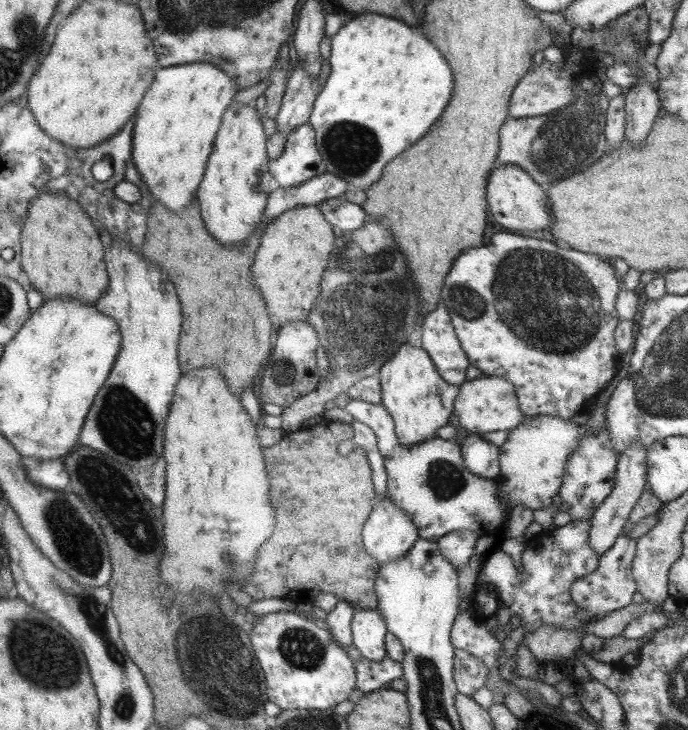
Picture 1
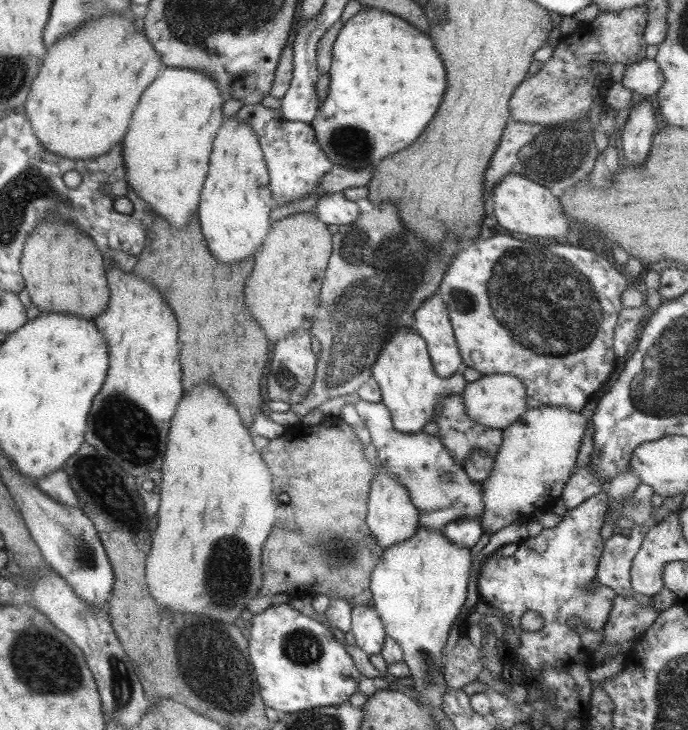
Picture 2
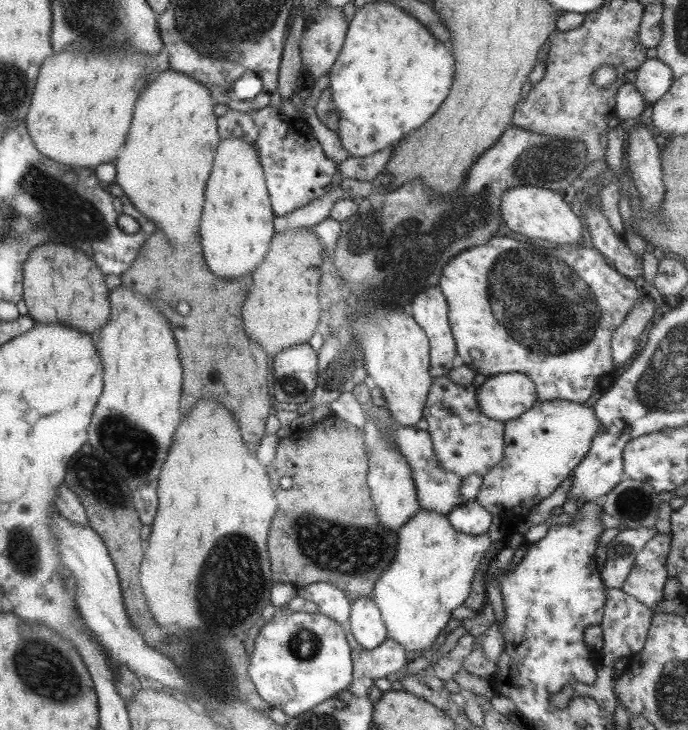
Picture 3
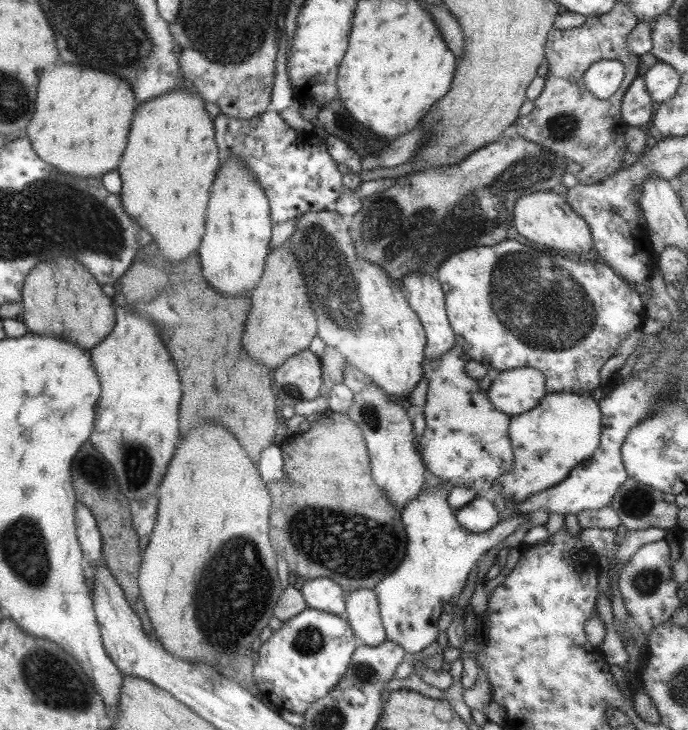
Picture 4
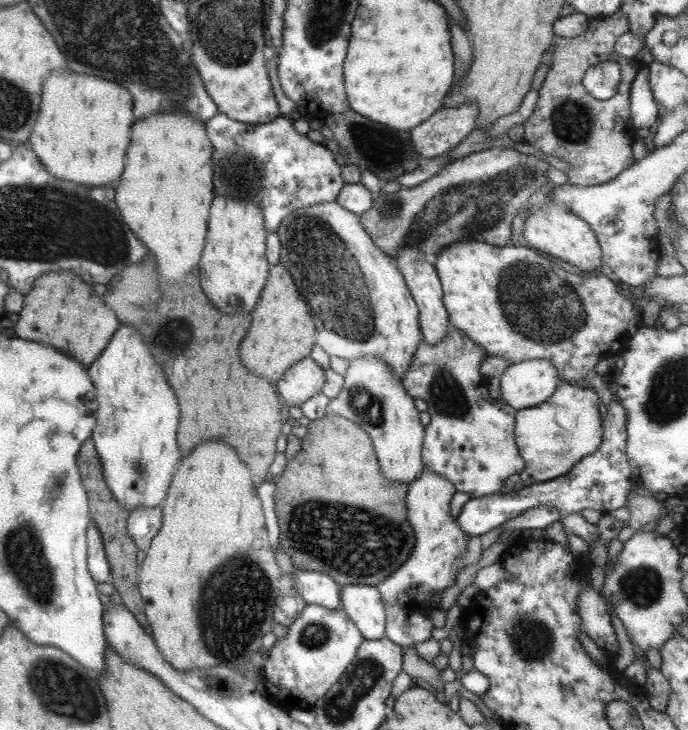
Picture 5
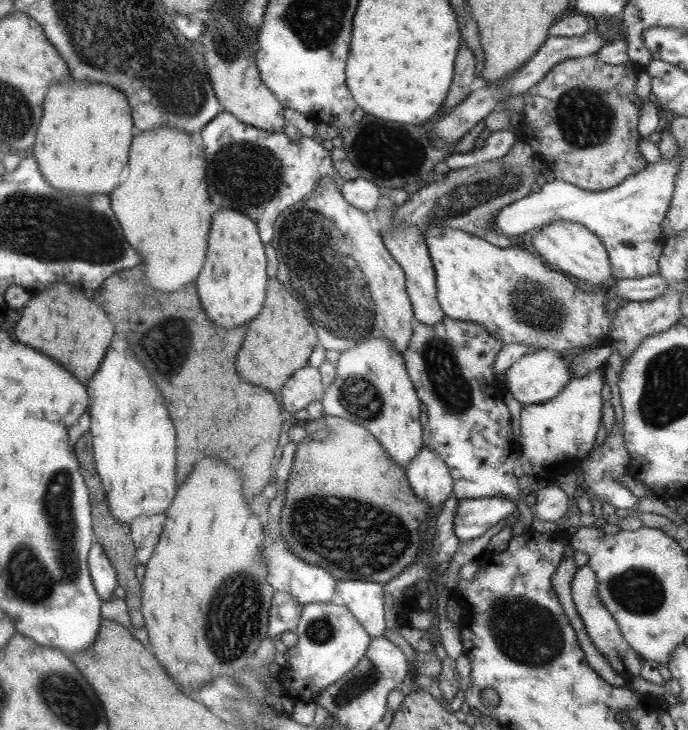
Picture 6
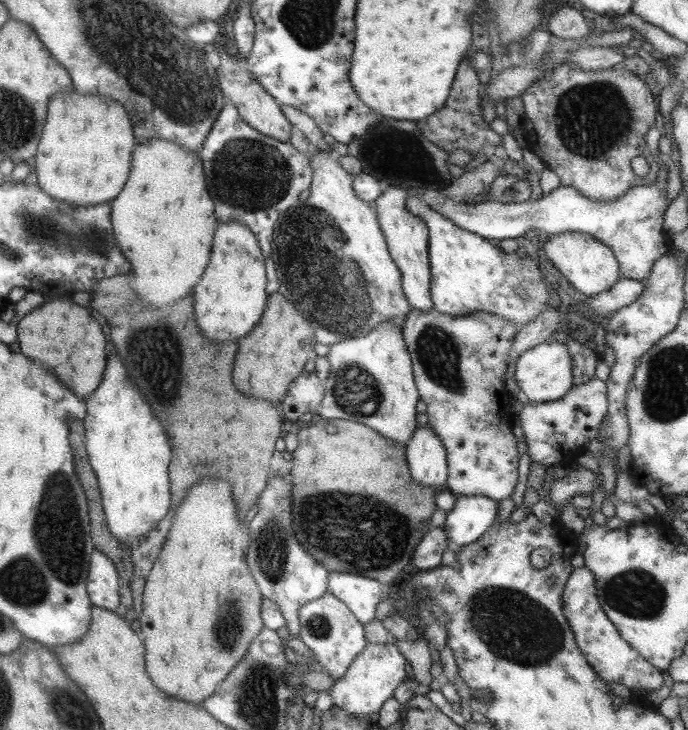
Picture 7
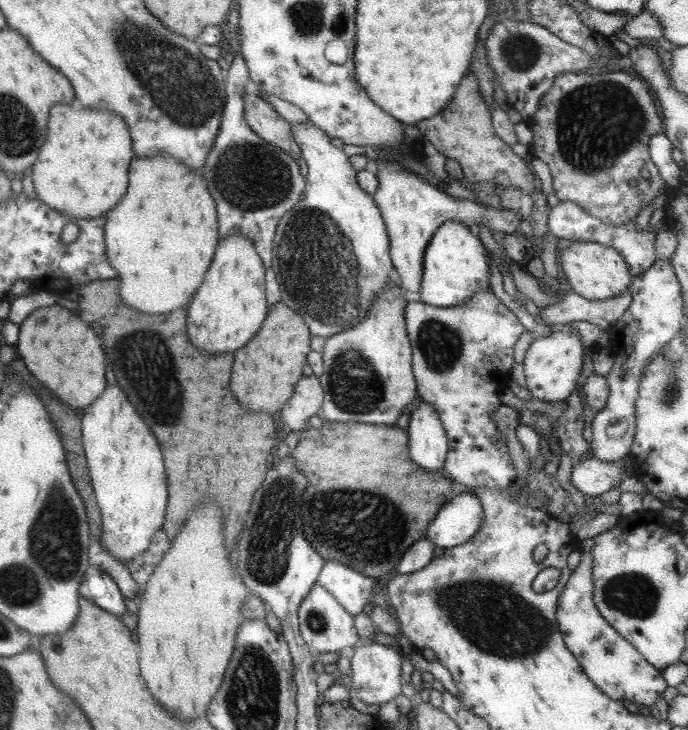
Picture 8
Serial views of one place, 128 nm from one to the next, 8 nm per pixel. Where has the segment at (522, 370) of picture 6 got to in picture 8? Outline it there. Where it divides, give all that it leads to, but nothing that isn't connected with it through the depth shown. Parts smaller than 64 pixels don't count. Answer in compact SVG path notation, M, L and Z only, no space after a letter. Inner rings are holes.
M553 331L550 336L533 340L524 362L527 387L533 399L546 402L566 401L578 382L583 367L588 364L579 336L572 331Z

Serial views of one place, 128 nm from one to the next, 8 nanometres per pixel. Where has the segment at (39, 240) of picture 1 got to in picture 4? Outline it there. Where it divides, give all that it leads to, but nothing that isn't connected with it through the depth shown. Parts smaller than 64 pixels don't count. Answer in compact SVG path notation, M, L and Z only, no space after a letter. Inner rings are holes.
M73 258L39 262L24 281L21 301L24 306L22 322L28 334L58 337L83 350L92 350L116 326L113 300L103 293L90 272Z

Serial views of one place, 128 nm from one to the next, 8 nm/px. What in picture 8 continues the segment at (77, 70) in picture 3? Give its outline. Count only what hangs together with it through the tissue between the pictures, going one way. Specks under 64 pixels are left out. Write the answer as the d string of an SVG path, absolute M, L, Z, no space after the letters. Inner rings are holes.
M58 104L50 110L48 138L40 150L38 160L31 166L36 196L50 208L70 218L96 218L110 212L128 188L130 163L135 157L127 122L111 110L88 109L77 104Z

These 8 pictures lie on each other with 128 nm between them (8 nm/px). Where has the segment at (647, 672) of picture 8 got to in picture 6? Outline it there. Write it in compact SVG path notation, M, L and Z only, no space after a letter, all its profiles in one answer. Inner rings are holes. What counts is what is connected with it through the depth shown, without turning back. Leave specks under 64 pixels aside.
M587 564L579 567L571 582L574 606L576 606L576 610L584 623L584 628L590 640L592 640L592 644L608 660L608 664L618 673L618 676L624 672L624 674L636 677L640 674L640 670L642 670L642 658L621 635L618 623L600 600L597 586L597 576L592 567Z

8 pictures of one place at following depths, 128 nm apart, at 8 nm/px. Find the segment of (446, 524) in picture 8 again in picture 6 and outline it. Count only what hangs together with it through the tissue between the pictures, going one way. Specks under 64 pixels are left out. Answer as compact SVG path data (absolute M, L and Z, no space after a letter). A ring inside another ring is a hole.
M500 497L460 501L454 517L456 537L462 543L479 538L516 510L515 500Z

